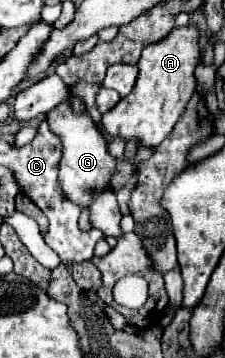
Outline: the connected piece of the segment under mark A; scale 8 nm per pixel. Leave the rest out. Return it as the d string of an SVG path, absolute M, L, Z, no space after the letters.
M185 25L175 27L165 39L151 43L143 49L139 59L139 77L129 97L123 97L113 111L103 115L103 133L109 137L133 139L145 147L157 147L175 127L177 119L185 111L187 101L195 93L195 67L199 65L199 27Z

